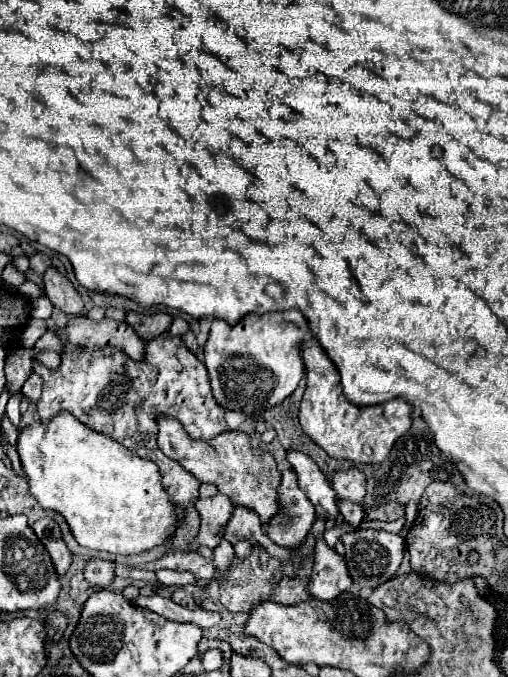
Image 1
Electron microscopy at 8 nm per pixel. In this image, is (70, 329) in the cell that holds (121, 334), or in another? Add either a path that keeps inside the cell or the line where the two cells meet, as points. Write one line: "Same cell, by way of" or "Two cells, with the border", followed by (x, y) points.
Same cell, by way of (119, 335)

